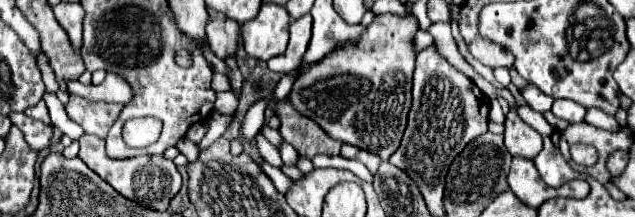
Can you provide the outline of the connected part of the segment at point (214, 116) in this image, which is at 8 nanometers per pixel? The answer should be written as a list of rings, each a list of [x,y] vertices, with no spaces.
[[[213,111],[213,113],[209,115],[209,129],[207,129],[203,141],[199,143],[199,149],[207,149],[209,143],[213,145],[213,143],[215,143],[215,141],[225,133],[225,129],[229,127],[231,121],[233,121],[231,115],[221,115],[221,113]]]

